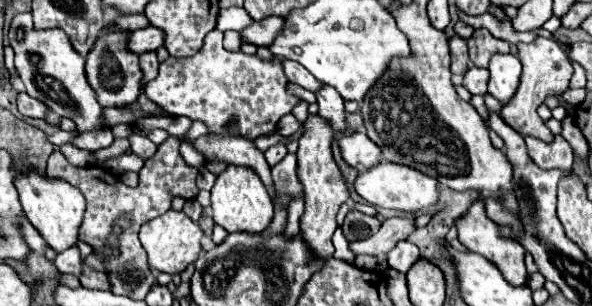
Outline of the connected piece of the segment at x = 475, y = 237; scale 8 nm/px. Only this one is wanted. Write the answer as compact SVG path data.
M474 202L468 208L468 212L456 220L456 226L458 226L458 240L466 246L468 252L476 252L476 254L484 256L486 260L490 260L502 272L502 276L508 284L514 284L514 286L526 284L528 274L526 274L526 266L524 266L524 248L520 248L514 240L500 238L498 224L492 222L484 212L484 202Z

